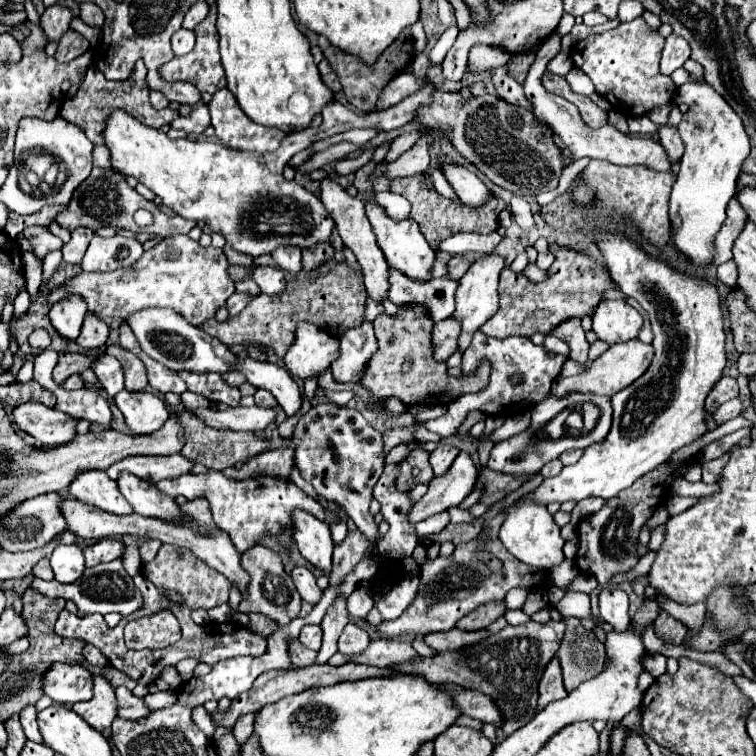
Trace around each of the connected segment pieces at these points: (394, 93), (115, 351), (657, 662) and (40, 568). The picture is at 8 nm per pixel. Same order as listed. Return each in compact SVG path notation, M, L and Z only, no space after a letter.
M401 72L397 78L393 78L389 82L389 86L385 86L385 90L381 92L381 98L377 100L377 106L373 108L373 112L381 112L381 110L387 110L387 108L395 106L405 96L417 92L423 86L425 86L425 80L419 80L409 72Z
M107 346L105 352L115 356L121 362L125 370L125 388L129 392L141 392L147 388L147 372L145 372L143 362L137 356L133 356L129 350L121 346Z
M645 654L643 666L653 678L659 678L659 676L665 674L665 670L667 670L667 666L665 666L665 656L661 656L661 654Z
M41 558L41 562L37 562L37 566L33 568L33 574L35 574L37 578L41 578L41 580L53 580L49 560L47 560L47 558Z

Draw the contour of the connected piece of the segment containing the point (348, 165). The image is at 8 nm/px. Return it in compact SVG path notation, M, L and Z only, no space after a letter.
M367 150L367 152L363 152L359 158L355 158L353 162L337 162L337 166L335 166L335 172L337 174L349 174L349 172L355 172L355 170L359 170L361 166L365 166L367 162L369 162L369 158L373 156L373 150Z

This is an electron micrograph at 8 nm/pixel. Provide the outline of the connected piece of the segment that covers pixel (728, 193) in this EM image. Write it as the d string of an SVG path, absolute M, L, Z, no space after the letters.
M687 82L677 88L673 100L687 104L689 110L679 124L685 154L669 200L669 216L673 224L671 244L699 266L713 260L713 240L725 222L725 208L735 194L737 178L751 146L741 118L709 84Z

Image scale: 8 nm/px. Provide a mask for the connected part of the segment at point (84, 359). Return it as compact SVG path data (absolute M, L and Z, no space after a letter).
M59 354L57 366L53 368L53 380L57 384L61 384L65 378L69 378L71 374L83 372L87 368L91 368L95 362L95 356L87 356L87 354Z

